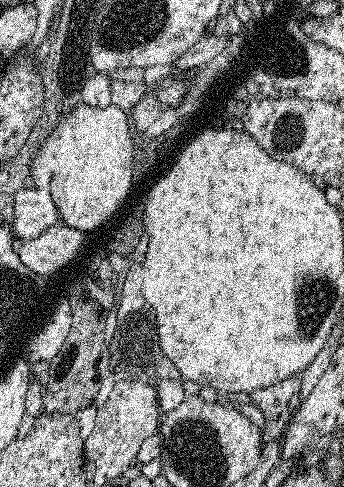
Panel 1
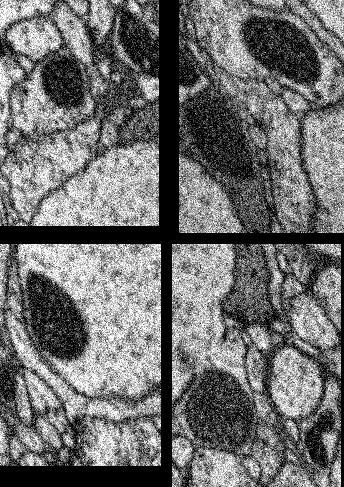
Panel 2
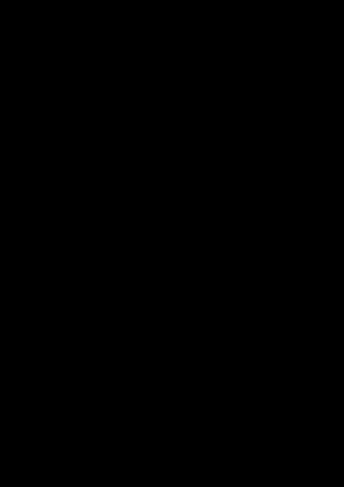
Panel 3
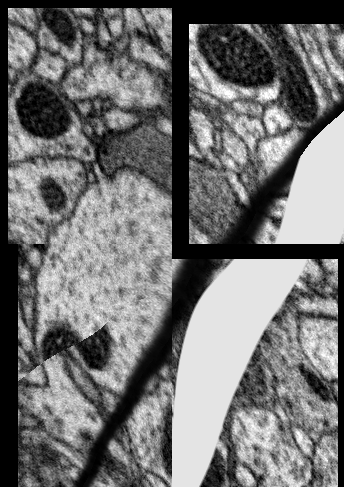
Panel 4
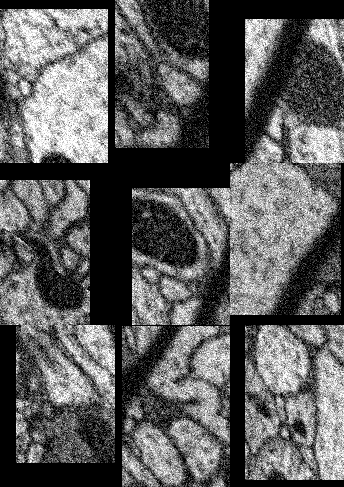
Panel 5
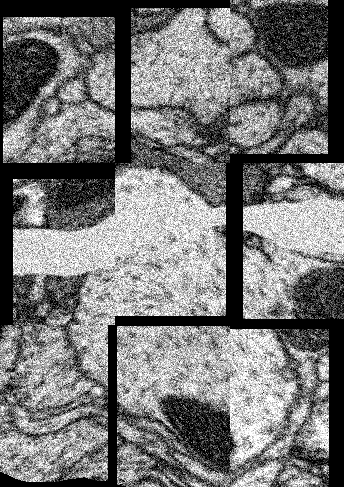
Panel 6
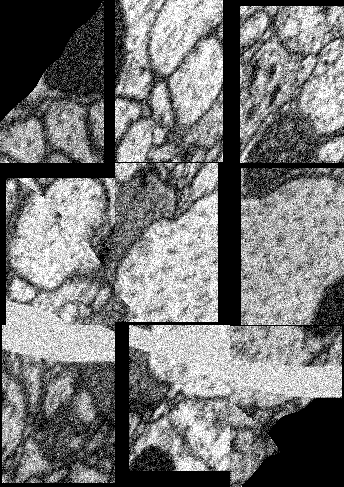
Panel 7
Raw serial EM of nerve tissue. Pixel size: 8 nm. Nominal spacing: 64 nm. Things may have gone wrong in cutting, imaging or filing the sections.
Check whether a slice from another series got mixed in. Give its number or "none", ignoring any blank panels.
none

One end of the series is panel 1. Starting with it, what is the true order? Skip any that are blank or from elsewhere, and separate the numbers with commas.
1, 4, 7, 5, 6, 2

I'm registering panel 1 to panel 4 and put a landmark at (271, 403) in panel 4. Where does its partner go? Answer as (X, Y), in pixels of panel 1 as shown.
(108, 382)

